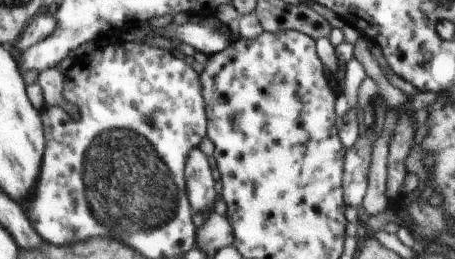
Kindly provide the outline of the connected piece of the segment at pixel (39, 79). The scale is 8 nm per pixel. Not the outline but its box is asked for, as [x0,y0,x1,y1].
[36,67,80,120]

